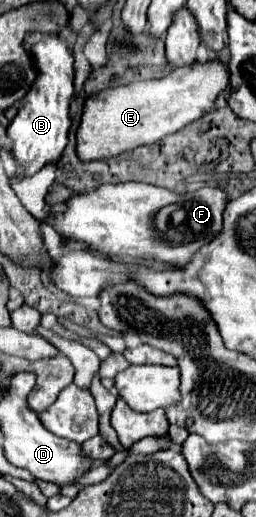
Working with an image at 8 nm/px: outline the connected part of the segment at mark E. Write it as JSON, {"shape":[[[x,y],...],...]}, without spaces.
{"shape":[[[207,60],[175,68],[161,80],[135,82],[131,86],[97,92],[85,102],[81,126],[77,130],[77,154],[81,160],[91,162],[117,156],[143,144],[155,144],[205,116],[213,108],[217,96],[227,88],[227,66],[221,60]]]}

